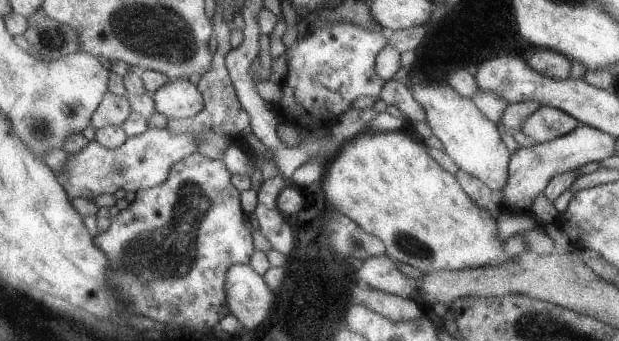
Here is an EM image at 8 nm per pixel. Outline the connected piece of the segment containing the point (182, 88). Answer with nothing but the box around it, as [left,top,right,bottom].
[154,78,205,120]

